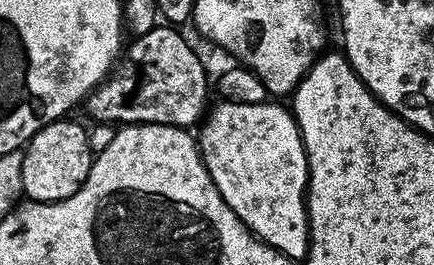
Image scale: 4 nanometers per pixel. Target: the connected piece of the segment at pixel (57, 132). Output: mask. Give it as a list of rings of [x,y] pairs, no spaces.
[[[72,118],[54,120],[37,130],[22,149],[23,165],[21,178],[23,179],[23,196],[27,200],[41,202],[57,202],[68,200],[85,182],[91,169],[93,153],[87,141],[88,129],[82,128]]]

